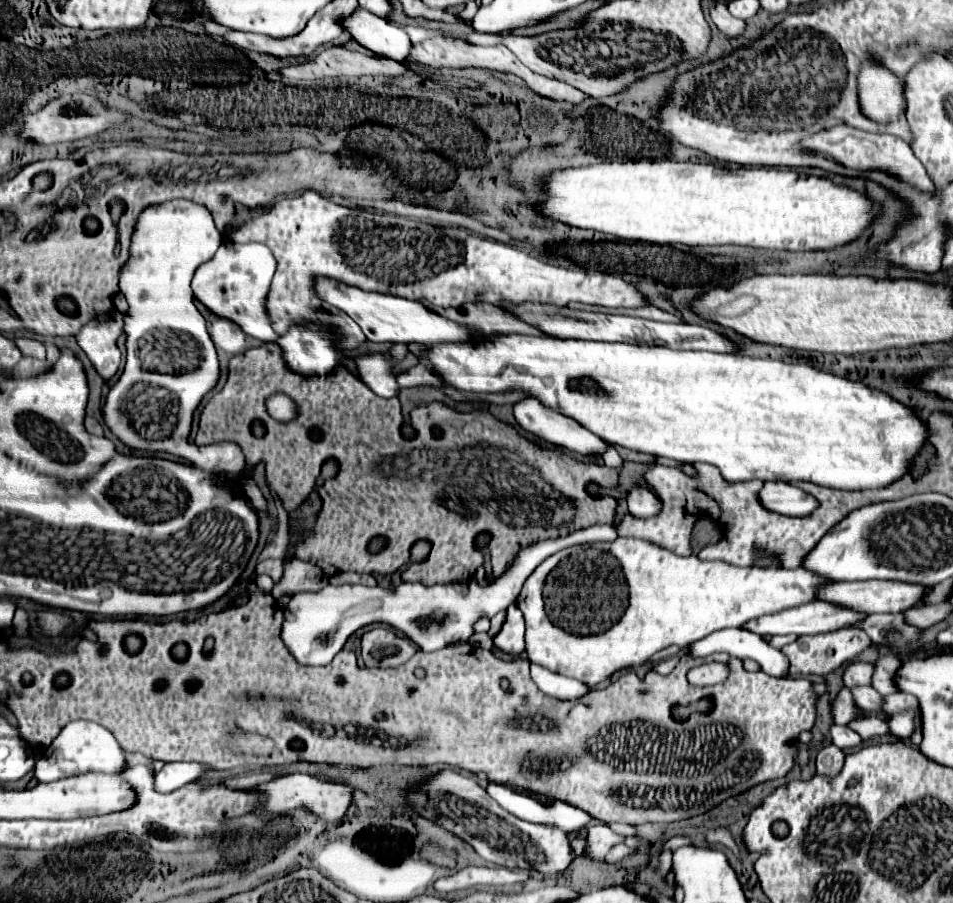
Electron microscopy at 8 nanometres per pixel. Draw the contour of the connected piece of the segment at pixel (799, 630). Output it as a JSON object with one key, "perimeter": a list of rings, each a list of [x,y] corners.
{"perimeter":[[[813,601],[807,605],[799,605],[795,609],[787,609],[783,613],[775,613],[771,617],[759,617],[755,621],[751,621],[751,625],[743,625],[745,629],[751,629],[763,637],[769,635],[819,635],[819,633],[831,633],[831,631],[839,631],[839,629],[851,629],[851,625],[857,625],[861,621],[867,619],[867,613],[859,613],[853,609],[845,609],[841,605],[835,603],[827,603],[827,601]]]}

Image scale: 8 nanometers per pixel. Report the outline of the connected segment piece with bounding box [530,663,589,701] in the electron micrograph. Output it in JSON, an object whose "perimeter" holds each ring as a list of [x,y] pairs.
{"perimeter":[[[534,663],[531,664],[530,675],[535,681],[535,685],[543,693],[547,693],[549,697],[555,697],[555,699],[571,701],[571,699],[579,699],[585,693],[589,693],[589,687],[585,683],[557,675],[557,673],[551,673],[548,669]]]}

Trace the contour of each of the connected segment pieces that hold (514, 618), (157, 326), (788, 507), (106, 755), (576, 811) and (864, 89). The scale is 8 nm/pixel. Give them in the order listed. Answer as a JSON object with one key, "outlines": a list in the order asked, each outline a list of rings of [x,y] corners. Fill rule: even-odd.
{"outlines":[[[[511,605],[507,609],[507,619],[497,633],[495,647],[499,647],[503,653],[509,655],[519,655],[525,651],[525,623],[523,623],[523,613],[517,609],[517,605]]],[[[169,201],[163,205],[147,207],[145,213],[139,215],[139,223],[133,235],[133,247],[137,247],[137,257],[141,259],[133,265],[125,265],[119,279],[119,289],[139,289],[139,305],[149,305],[151,311],[145,313],[147,307],[131,307],[125,313],[125,333],[127,333],[127,363],[123,369],[121,379],[111,387],[107,395],[107,403],[103,407],[103,419],[107,427],[131,449],[145,449],[145,451],[165,451],[177,457],[183,457],[185,461],[197,465],[197,467],[215,467],[221,469],[219,473],[243,473],[247,467],[247,461],[243,453],[235,453],[235,447],[223,449],[223,455],[215,451],[215,463],[207,463],[207,451],[197,451],[197,445],[189,445],[187,437],[191,433],[193,413],[201,405],[203,397],[215,389],[221,377],[219,369],[219,357],[215,343],[207,331],[207,323],[199,309],[193,303],[193,291],[191,291],[191,279],[195,269],[209,261],[219,245],[223,243],[223,235],[217,231],[211,213],[191,201]]],[[[767,481],[759,497],[763,505],[767,505],[767,509],[775,509],[777,513],[787,513],[787,515],[807,517],[819,507],[819,501],[813,495],[805,493],[803,489],[787,481]]],[[[77,719],[67,723],[57,735],[57,739],[47,747],[45,757],[35,765],[35,777],[41,783],[49,783],[55,779],[63,779],[63,777],[71,777],[87,771],[115,773],[115,771],[123,771],[123,767],[125,767],[125,759],[117,739],[99,723]]],[[[489,783],[487,793],[511,815],[529,823],[561,829],[563,833],[579,833],[593,821],[593,817],[587,811],[571,803],[553,801],[547,805],[529,795],[517,793],[513,787],[507,785]]],[[[863,63],[859,75],[859,103],[873,121],[895,121],[907,107],[903,81],[879,63]]]]}

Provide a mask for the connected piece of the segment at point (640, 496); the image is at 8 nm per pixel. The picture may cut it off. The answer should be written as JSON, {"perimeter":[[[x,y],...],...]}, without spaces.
{"perimeter":[[[645,487],[631,489],[627,499],[629,499],[629,511],[631,511],[633,517],[649,519],[649,517],[655,517],[661,511],[661,501],[657,499],[655,493],[651,493]]]}

